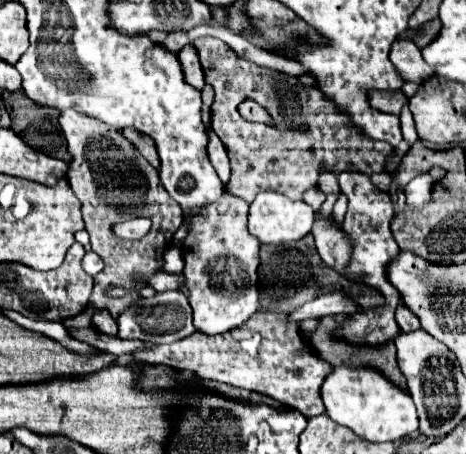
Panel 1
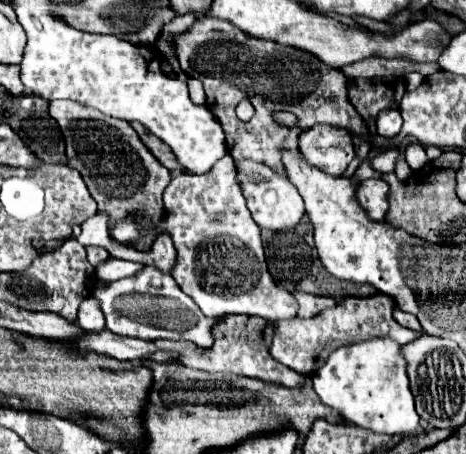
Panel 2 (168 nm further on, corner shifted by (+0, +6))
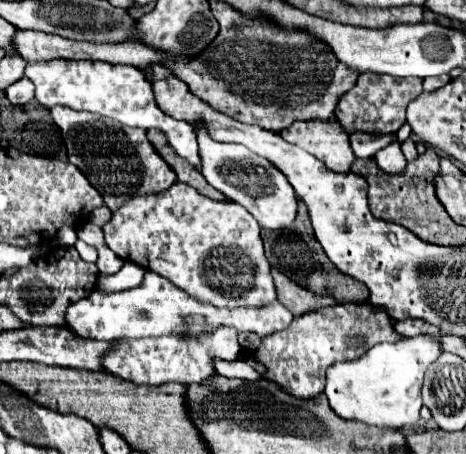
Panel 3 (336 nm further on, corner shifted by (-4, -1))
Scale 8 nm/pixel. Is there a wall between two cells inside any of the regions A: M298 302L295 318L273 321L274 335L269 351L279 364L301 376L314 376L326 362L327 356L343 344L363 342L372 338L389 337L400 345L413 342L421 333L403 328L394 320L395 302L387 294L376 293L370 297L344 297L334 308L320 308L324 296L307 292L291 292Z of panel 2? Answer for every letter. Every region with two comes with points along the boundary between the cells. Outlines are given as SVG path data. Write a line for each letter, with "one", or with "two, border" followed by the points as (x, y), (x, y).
A: two, border (323, 309), (311, 317), (300, 317), (297, 315)

